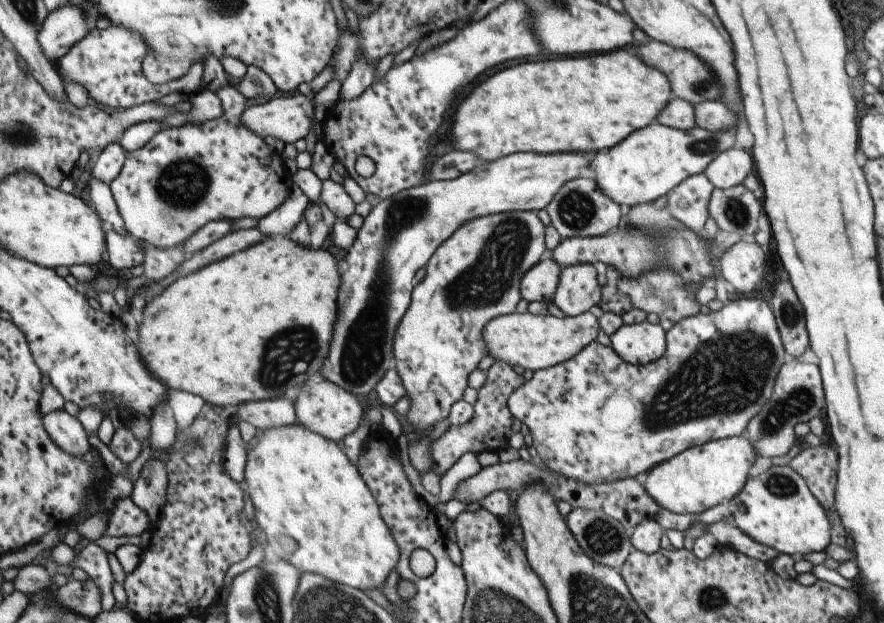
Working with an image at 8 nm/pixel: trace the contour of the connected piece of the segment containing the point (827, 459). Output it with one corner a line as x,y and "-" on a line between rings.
805,446
788,464
805,481
811,494
824,508
830,524
830,542
837,546
843,544
843,526
835,514
834,492
837,454
829,446

